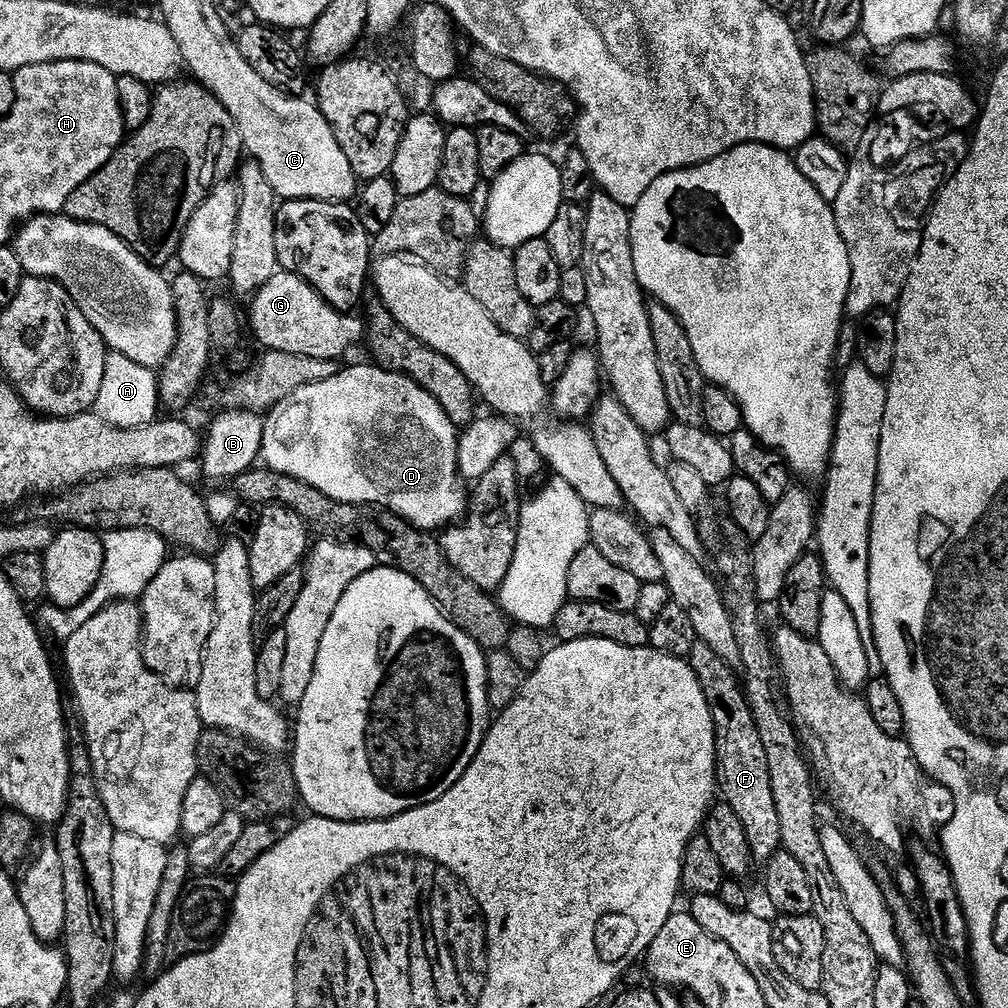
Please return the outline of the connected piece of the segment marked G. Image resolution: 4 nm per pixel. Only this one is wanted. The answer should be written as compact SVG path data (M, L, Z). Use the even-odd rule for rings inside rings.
M277 270L251 297L248 324L261 349L282 354L302 354L302 358L339 361L366 336L366 324L352 312L340 312L330 306L298 274Z

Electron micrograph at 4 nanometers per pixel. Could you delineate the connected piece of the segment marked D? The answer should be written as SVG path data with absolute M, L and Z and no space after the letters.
M375 363L356 364L353 368L341 367L334 378L326 378L326 382L314 382L310 386L302 386L302 390L294 390L290 398L278 402L273 408L268 409L263 417L264 437L262 438L262 460L267 467L274 469L278 474L288 474L290 478L298 478L306 482L306 486L314 486L314 490L322 490L326 498L334 498L338 502L347 504L362 504L365 506L379 506L387 508L395 516L402 517L416 528L421 530L443 530L449 524L463 517L470 499L469 493L464 493L465 481L460 479L460 438L457 425L438 406L438 402L429 392L422 390L422 386L399 372L387 372L386 369Z

